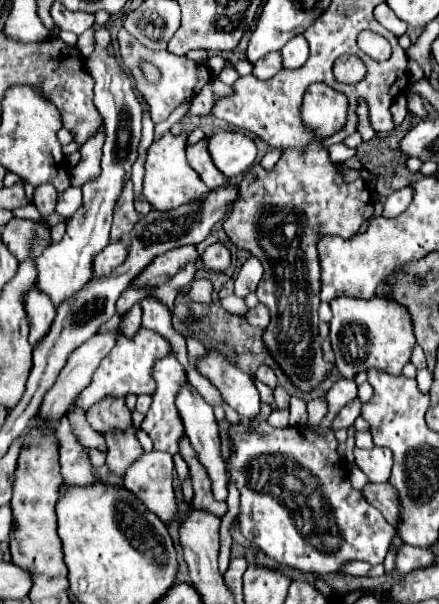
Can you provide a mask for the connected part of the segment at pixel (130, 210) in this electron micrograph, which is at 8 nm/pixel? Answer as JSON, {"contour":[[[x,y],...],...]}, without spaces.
{"contour":[[[129,179],[123,186],[119,202],[115,204],[113,214],[113,226],[111,226],[111,240],[121,240],[125,234],[131,232],[131,226],[139,220],[139,214],[135,212],[133,183]]]}

